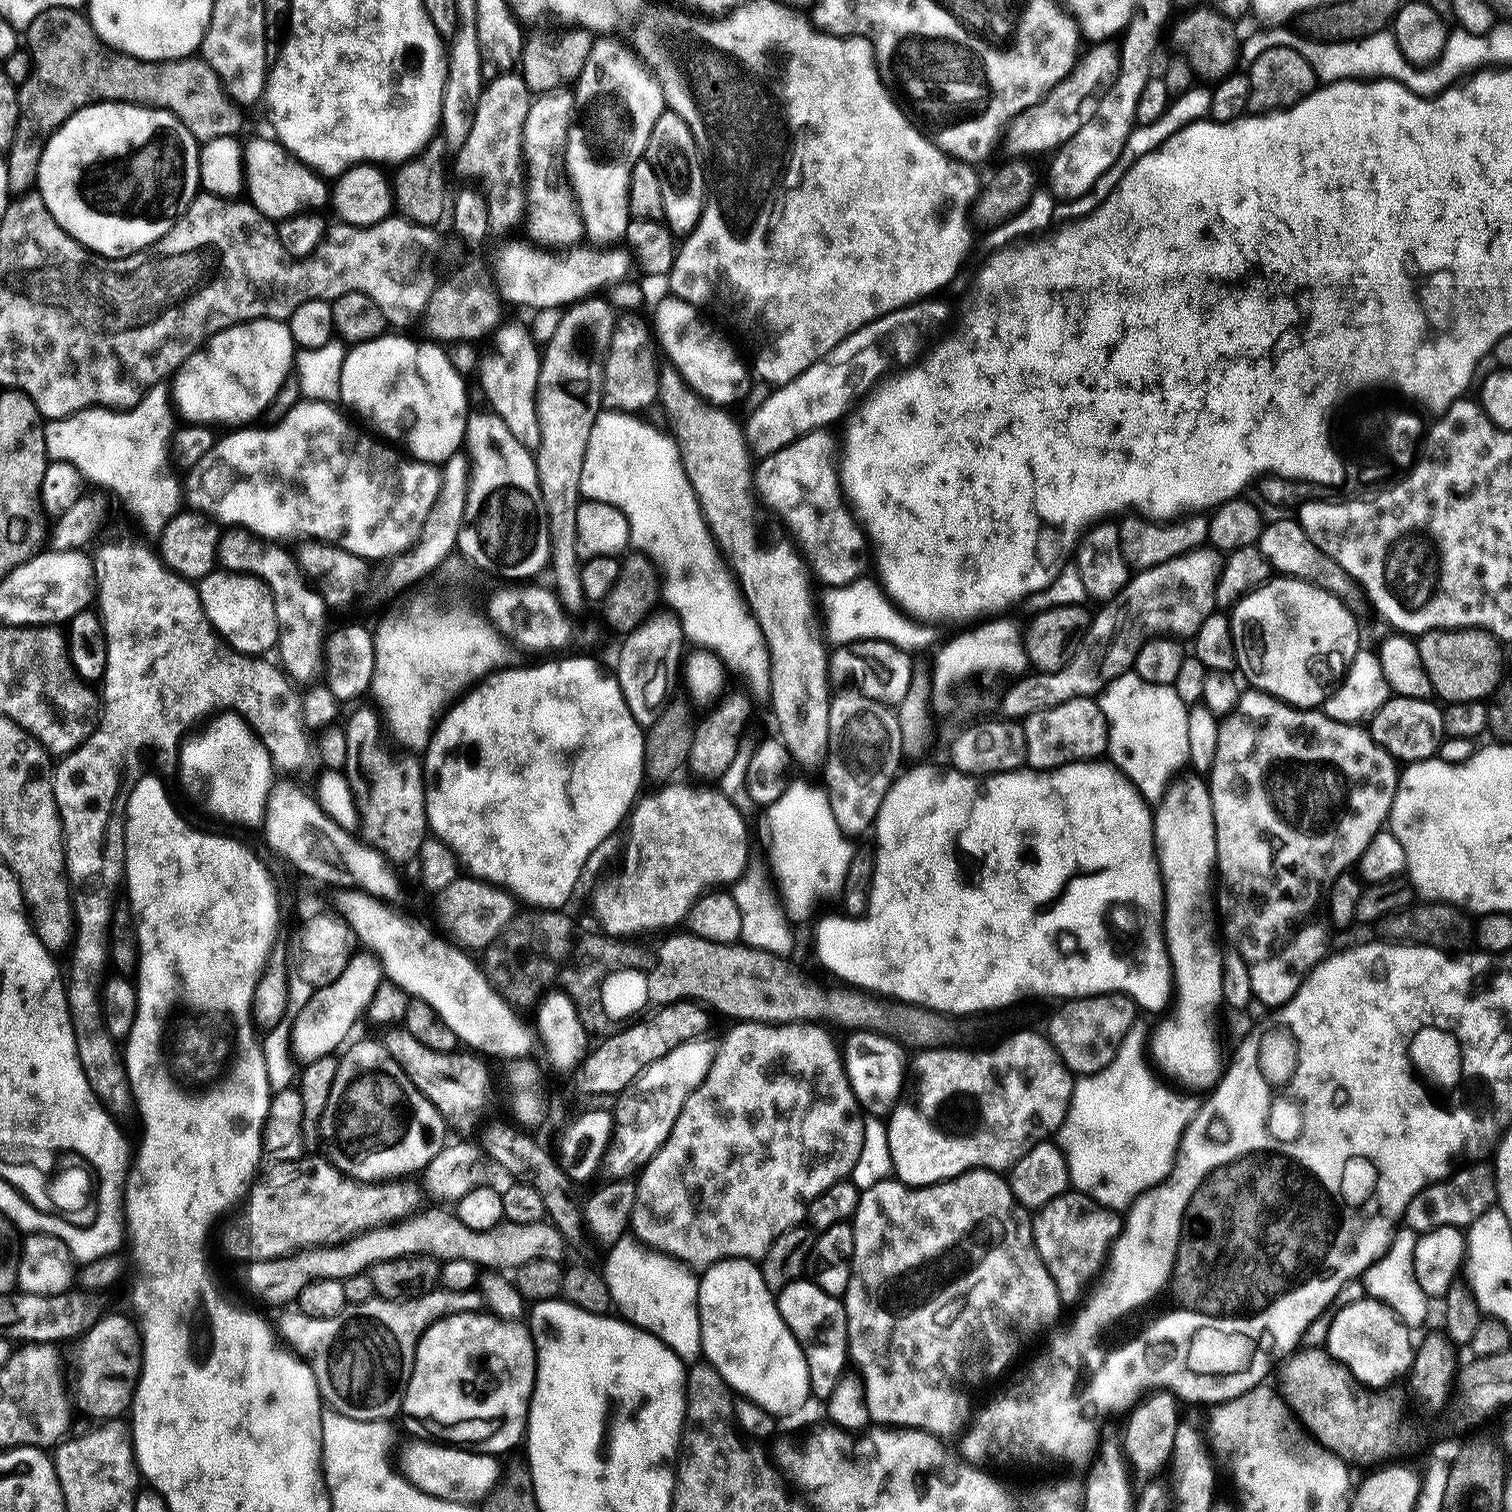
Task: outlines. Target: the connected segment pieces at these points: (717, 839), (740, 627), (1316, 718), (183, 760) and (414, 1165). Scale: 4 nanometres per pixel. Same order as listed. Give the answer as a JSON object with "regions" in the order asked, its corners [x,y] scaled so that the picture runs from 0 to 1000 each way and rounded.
{"regions":[[[[442,517],[435,524],[424,526],[421,528],[417,539],[414,542],[414,548],[415,548],[415,554],[412,554],[411,563],[409,564],[410,575],[405,577],[394,588],[392,590],[392,603],[394,605],[394,608],[397,610],[396,616],[403,620],[421,620],[423,616],[437,616],[446,614],[452,612],[455,607],[455,603],[457,603],[461,595],[465,593],[469,589],[476,589],[479,586],[486,585],[487,583],[493,579],[492,573],[495,571],[495,545],[492,543],[491,538],[487,535],[487,532],[482,524],[477,522],[476,521],[468,521],[468,518],[460,517],[463,519],[447,519],[448,517]]],[[[407,271],[397,272],[393,279],[393,284],[390,284],[390,292],[388,292],[388,306],[385,306],[385,319],[384,319],[384,327],[387,331],[395,331],[396,332],[401,332],[403,335],[406,335],[409,337],[411,337],[411,340],[414,340],[415,347],[417,348],[417,360],[421,365],[429,368],[431,370],[431,372],[434,374],[438,382],[438,397],[440,400],[446,405],[449,410],[451,417],[452,417],[453,424],[457,425],[462,427],[464,429],[474,433],[479,442],[487,444],[490,444],[496,452],[503,456],[507,456],[509,451],[509,435],[508,435],[508,428],[505,424],[504,417],[501,414],[501,411],[495,404],[495,400],[493,399],[491,394],[489,394],[489,387],[487,386],[479,368],[477,368],[476,362],[474,361],[474,358],[471,356],[468,346],[466,345],[465,340],[463,339],[463,333],[460,331],[459,324],[456,321],[456,319],[454,316],[454,311],[450,305],[450,298],[446,291],[438,282],[433,283],[431,280],[428,280],[427,278],[423,278],[423,274],[417,272],[408,272]]],[[[821,457],[817,468],[806,477],[806,481],[806,493],[802,509],[798,513],[799,524],[802,528],[803,552],[804,552],[806,587],[804,588],[803,592],[806,608],[808,612],[809,618],[810,616],[813,623],[815,624],[813,625],[823,635],[827,644],[829,659],[831,662],[833,661],[837,664],[837,667],[843,668],[853,660],[856,660],[858,652],[861,652],[861,649],[865,646],[865,642],[879,632],[880,626],[878,627],[878,623],[870,622],[873,619],[873,608],[870,605],[876,603],[878,588],[880,587],[882,583],[899,569],[910,550],[913,550],[914,546],[917,543],[918,536],[922,530],[923,524],[925,505],[919,497],[914,496],[914,493],[911,493],[909,491],[907,483],[904,481],[890,478],[882,478],[873,470],[854,468],[853,466],[843,463],[837,458]]],[[[146,472],[140,477],[140,479],[133,487],[122,489],[118,493],[119,516],[124,521],[132,526],[135,534],[140,540],[146,540],[156,545],[162,545],[164,548],[171,548],[175,544],[175,536],[177,532],[176,528],[181,521],[181,509],[175,491],[169,489],[169,485],[155,472]]],[[[251,687],[232,690],[227,694],[228,699],[224,699],[218,729],[212,740],[216,767],[229,778],[244,782],[267,779],[272,776],[270,775],[280,776],[295,756],[292,737],[274,720]]]]}

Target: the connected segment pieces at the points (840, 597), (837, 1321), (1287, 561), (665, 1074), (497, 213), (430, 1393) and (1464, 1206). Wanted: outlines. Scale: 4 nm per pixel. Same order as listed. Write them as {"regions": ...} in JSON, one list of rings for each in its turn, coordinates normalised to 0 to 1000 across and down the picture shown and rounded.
{"regions":[[[[569,382],[558,386],[556,389],[548,388],[544,394],[544,410],[546,421],[551,427],[563,426],[565,423],[585,423],[597,431],[611,431],[619,423],[616,412],[609,411],[597,405],[587,396],[584,388],[579,383]]],[[[530,845],[522,848],[513,857],[513,863],[520,874],[520,877],[525,882],[533,898],[534,911],[538,924],[547,925],[550,917],[559,909],[558,901],[562,901],[561,896],[561,875],[558,860],[555,857],[546,856],[540,851],[539,846]]],[[[859,343],[844,344],[842,347],[841,345],[837,346],[832,362],[834,366],[836,367],[839,365],[839,367],[837,368],[839,375],[846,380],[855,381],[872,389],[876,389],[877,391],[882,393],[886,397],[888,397],[895,403],[899,403],[899,399],[901,399],[899,390],[888,377],[888,374],[885,374],[885,372],[882,372],[882,369],[874,366],[874,364],[872,364],[872,361],[869,361],[869,358],[866,358],[864,351],[861,351]]],[[[466,684],[459,687],[456,689],[451,689],[443,694],[443,697],[438,697],[435,702],[430,702],[425,710],[421,712],[421,715],[415,718],[412,722],[407,726],[407,733],[406,732],[406,747],[405,755],[403,757],[401,765],[401,775],[405,779],[416,778],[420,774],[425,772],[429,767],[443,753],[443,747],[446,747],[446,742],[448,742],[448,737],[451,737],[451,731],[454,731],[454,726],[459,724],[461,718],[466,715],[470,705],[474,699],[474,688],[470,688],[470,685]]],[[[337,46],[330,48],[321,55],[320,59],[312,73],[311,87],[304,98],[301,99],[302,114],[307,119],[313,119],[316,123],[323,140],[323,151],[341,151],[347,147],[349,142],[348,108],[347,106],[347,85],[348,75],[352,67],[352,62],[347,56],[346,50]]],[[[323,866],[317,868],[306,868],[300,870],[294,870],[290,874],[284,876],[282,880],[278,884],[278,887],[274,896],[274,903],[271,909],[271,914],[269,917],[267,923],[267,936],[273,937],[275,939],[280,939],[278,944],[281,950],[288,954],[293,954],[297,956],[309,956],[310,958],[321,960],[323,962],[331,962],[336,960],[341,954],[346,953],[349,944],[349,931],[352,927],[352,920],[354,916],[354,891],[352,887],[352,882],[349,875],[343,873],[332,873]]],[[[971,769],[969,772],[964,772],[956,780],[944,783],[935,792],[933,792],[933,798],[930,798],[928,809],[935,815],[945,815],[951,811],[962,811],[970,813],[976,806],[983,801],[989,800],[989,773],[984,769]]]]}

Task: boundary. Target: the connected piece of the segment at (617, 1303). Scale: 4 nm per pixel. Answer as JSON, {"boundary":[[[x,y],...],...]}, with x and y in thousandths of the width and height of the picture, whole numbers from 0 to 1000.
{"boundary":[[[418,817],[407,820],[401,828],[398,843],[403,851],[407,867],[415,875],[435,884],[450,899],[462,900],[464,895],[460,860],[463,853],[461,842],[439,829],[427,825]]]}

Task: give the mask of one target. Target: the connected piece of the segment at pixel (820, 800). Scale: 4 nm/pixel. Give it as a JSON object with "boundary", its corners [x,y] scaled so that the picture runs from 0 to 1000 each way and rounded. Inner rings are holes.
{"boundary":[[[532,516],[522,517],[518,525],[509,532],[507,538],[508,570],[515,586],[515,594],[522,610],[533,608],[542,593],[555,592],[566,561],[556,549],[549,534],[547,523]]]}

